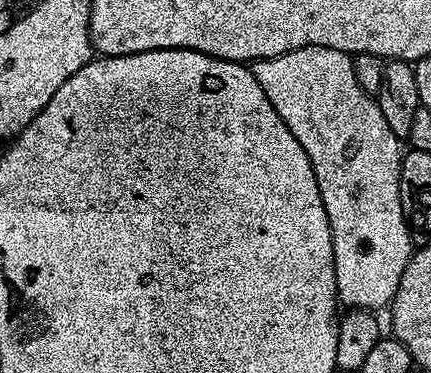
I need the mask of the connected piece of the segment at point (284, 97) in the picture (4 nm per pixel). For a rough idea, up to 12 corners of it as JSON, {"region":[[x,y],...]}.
{"region":[[303,46],[251,79],[307,150],[338,301],[392,305],[415,251],[403,140],[353,56]]}

